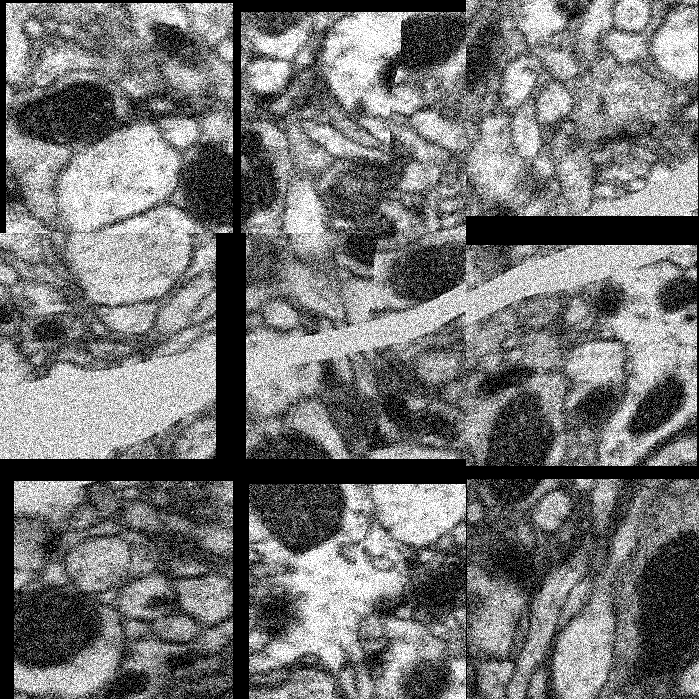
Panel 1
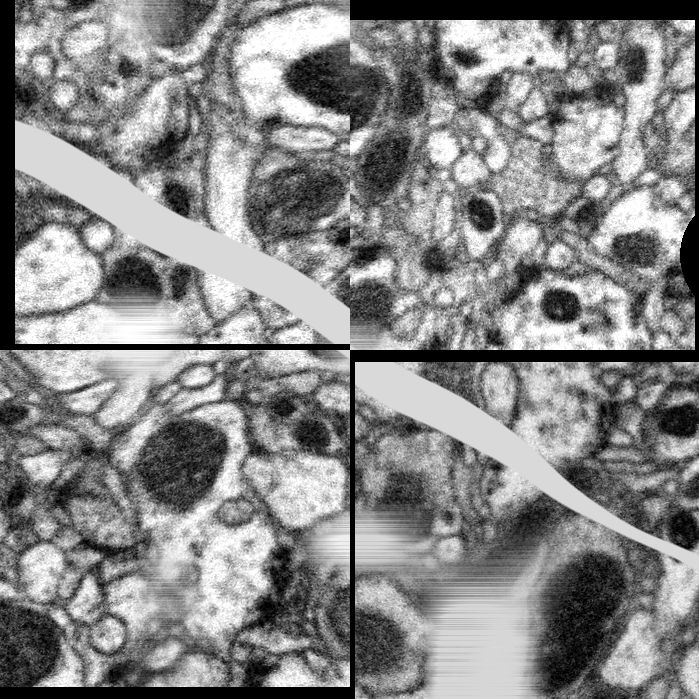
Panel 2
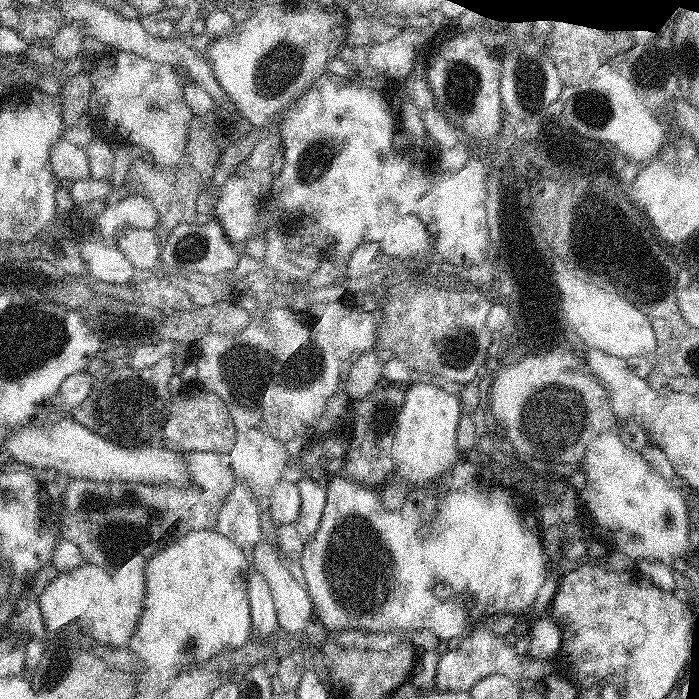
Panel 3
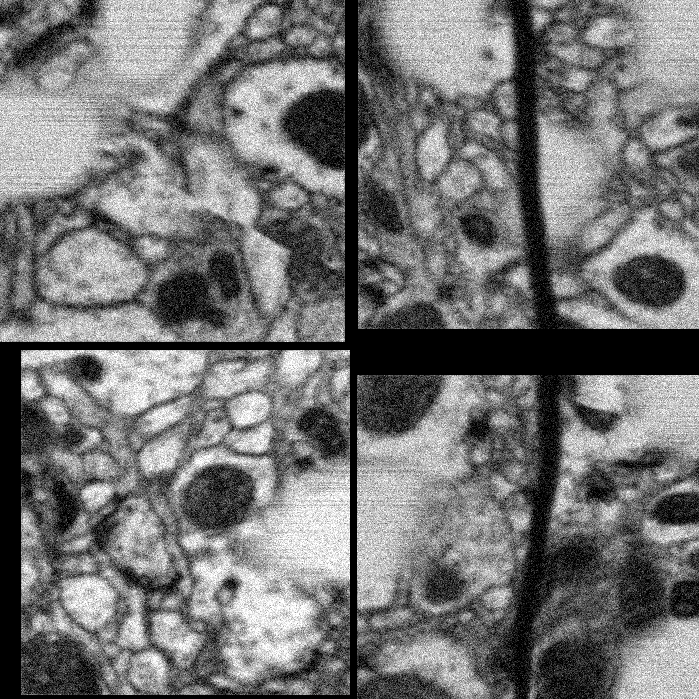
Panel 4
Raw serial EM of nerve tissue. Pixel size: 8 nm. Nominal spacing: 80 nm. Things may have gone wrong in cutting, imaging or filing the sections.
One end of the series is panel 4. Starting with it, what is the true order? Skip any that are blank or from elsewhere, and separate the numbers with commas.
4, 3, 2, 1

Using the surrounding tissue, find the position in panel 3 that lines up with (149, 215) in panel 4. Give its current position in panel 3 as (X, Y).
(36, 541)

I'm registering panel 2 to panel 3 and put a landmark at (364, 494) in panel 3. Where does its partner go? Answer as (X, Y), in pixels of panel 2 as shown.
(240, 435)

